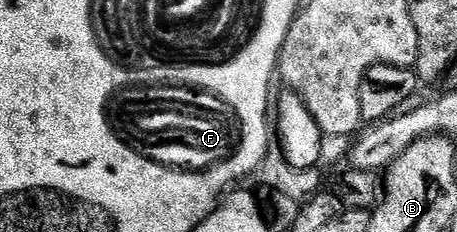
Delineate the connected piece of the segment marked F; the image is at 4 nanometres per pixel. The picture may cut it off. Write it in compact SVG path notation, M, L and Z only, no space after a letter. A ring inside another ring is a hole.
M125 79L125 89L109 91L105 100L106 103L101 103L101 123L105 123L105 131L109 131L129 155L137 155L137 159L145 159L145 163L153 163L153 167L161 167L161 171L173 171L173 175L209 175L209 171L233 163L233 159L241 155L241 147L245 147L245 119L241 119L241 111L237 111L221 91L213 91L213 87L205 87L205 83L189 83L189 79ZM137 89L143 89L149 99L161 98L165 107L171 106L173 99L177 103L193 103L194 111L145 111L145 99Z

